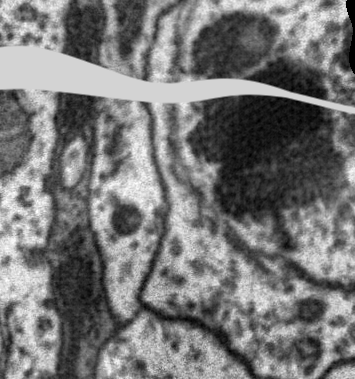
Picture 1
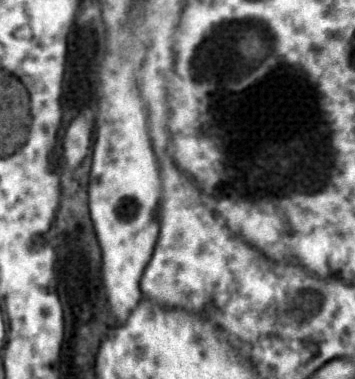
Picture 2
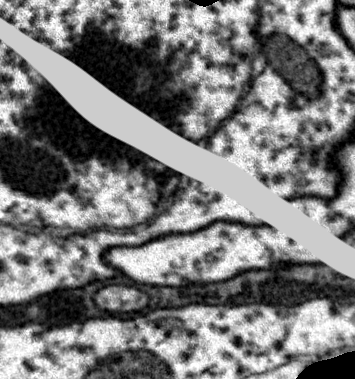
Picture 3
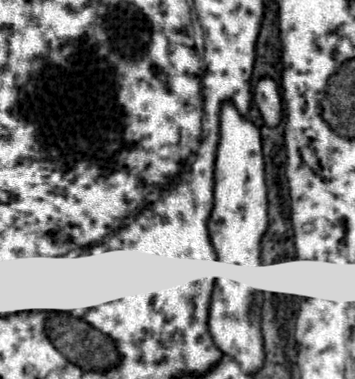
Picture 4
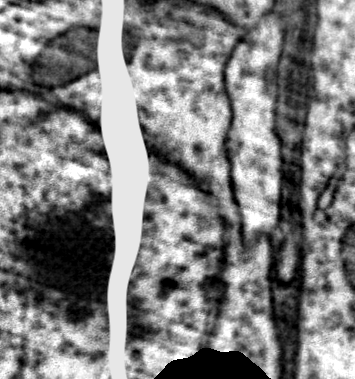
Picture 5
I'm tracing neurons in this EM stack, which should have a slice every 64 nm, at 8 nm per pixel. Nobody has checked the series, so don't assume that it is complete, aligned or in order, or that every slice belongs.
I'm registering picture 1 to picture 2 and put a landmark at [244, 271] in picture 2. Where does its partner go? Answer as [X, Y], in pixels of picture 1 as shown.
[243, 285]

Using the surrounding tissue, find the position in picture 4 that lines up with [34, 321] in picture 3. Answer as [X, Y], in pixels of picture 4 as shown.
[277, 21]

